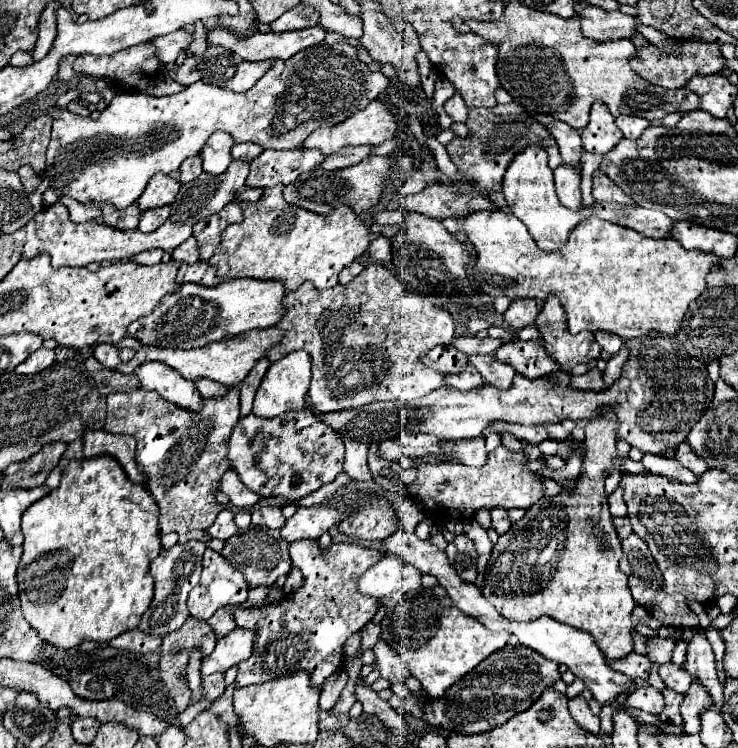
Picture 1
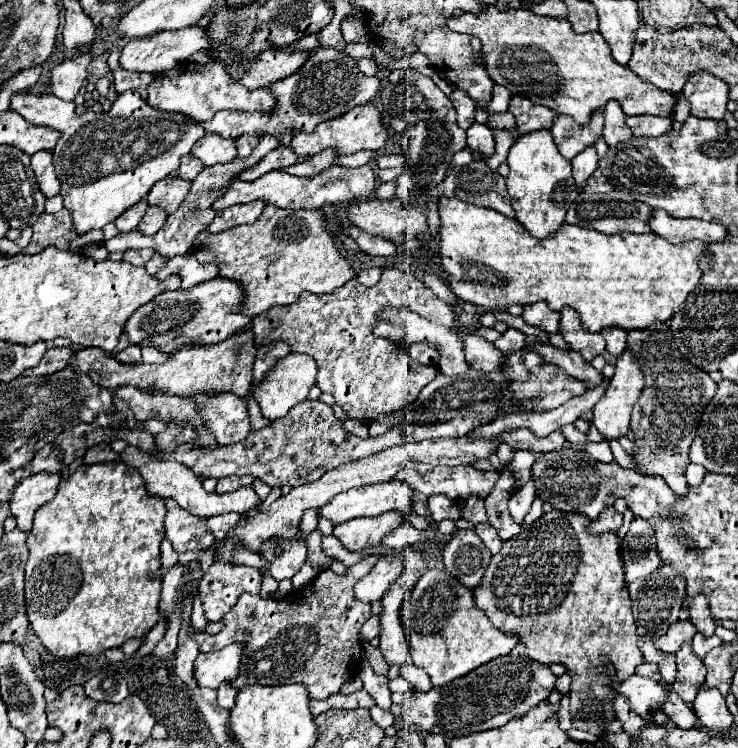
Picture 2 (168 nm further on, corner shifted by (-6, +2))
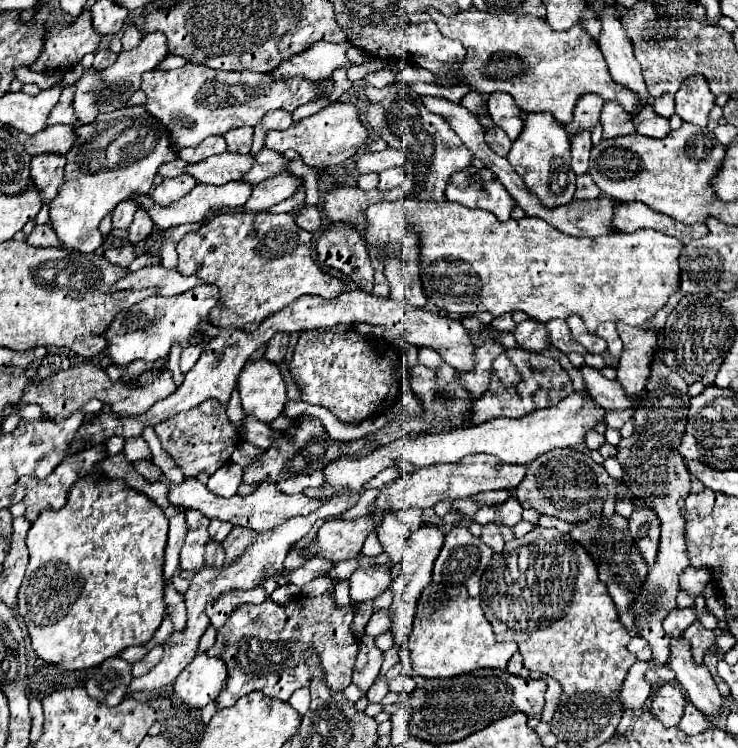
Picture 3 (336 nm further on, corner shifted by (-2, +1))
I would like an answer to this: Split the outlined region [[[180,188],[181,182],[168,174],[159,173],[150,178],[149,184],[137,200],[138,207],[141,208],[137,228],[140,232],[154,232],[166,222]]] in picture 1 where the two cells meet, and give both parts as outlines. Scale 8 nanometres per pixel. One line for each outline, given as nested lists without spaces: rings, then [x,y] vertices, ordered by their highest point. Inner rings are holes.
[[[159,173],[150,178],[140,198],[138,198],[138,207],[141,211],[152,210],[159,206],[172,205],[181,188],[181,182],[171,178],[168,174]]]
[[[171,205],[159,206],[159,208],[152,208],[152,210],[141,211],[139,217],[138,230],[142,233],[154,232],[156,228],[162,226],[171,213]]]

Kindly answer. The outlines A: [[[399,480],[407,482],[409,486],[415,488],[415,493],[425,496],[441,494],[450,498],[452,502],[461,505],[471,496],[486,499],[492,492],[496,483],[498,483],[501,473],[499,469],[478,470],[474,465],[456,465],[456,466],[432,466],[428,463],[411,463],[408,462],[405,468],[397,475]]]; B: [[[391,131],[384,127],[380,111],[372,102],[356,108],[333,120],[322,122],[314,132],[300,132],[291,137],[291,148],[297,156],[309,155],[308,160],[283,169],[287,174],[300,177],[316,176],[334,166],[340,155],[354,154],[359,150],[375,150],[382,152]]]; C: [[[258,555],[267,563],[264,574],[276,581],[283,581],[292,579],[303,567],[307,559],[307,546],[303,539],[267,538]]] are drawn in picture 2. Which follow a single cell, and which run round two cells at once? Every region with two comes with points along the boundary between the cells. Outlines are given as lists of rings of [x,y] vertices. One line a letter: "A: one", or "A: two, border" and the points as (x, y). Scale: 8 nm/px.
A: one
B: two, border (339, 155), (333, 148), (327, 148), (309, 156)
C: one

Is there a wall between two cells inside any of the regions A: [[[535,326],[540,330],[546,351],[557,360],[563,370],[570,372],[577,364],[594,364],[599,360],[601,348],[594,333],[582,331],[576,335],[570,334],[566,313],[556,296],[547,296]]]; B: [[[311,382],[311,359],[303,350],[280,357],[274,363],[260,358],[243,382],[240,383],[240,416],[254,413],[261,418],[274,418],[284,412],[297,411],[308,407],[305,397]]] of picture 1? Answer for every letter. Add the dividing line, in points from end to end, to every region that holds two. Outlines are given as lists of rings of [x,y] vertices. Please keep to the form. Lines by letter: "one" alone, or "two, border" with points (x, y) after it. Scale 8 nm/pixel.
A: one
B: two, border (271, 363), (255, 391), (252, 412)

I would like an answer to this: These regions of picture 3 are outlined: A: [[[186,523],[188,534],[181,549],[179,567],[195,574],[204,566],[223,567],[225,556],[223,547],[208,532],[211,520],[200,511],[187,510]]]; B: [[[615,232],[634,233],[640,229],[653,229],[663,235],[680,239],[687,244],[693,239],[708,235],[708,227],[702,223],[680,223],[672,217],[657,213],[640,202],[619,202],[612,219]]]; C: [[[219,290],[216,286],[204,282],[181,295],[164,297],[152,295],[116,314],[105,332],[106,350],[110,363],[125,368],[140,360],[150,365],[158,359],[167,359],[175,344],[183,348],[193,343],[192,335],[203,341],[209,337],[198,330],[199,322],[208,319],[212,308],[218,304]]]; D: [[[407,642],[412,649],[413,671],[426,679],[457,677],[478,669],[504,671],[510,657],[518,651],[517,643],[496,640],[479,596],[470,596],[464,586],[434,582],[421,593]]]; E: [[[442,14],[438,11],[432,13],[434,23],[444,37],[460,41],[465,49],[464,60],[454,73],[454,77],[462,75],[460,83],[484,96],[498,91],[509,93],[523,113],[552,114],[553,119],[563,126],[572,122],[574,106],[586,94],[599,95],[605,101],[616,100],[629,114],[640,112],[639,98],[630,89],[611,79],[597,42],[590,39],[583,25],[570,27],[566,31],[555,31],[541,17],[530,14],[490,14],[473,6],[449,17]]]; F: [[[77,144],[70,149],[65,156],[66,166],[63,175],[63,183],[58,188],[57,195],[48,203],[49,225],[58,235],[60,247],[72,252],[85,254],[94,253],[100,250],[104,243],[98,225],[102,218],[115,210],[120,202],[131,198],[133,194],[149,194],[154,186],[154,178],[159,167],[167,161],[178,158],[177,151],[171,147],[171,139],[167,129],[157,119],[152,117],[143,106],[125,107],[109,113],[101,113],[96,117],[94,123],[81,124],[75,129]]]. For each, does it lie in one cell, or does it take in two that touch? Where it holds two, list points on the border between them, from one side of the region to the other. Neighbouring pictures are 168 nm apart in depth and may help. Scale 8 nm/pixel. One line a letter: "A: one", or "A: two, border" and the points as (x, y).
A: one
B: one
C: one
D: one
E: one
F: one

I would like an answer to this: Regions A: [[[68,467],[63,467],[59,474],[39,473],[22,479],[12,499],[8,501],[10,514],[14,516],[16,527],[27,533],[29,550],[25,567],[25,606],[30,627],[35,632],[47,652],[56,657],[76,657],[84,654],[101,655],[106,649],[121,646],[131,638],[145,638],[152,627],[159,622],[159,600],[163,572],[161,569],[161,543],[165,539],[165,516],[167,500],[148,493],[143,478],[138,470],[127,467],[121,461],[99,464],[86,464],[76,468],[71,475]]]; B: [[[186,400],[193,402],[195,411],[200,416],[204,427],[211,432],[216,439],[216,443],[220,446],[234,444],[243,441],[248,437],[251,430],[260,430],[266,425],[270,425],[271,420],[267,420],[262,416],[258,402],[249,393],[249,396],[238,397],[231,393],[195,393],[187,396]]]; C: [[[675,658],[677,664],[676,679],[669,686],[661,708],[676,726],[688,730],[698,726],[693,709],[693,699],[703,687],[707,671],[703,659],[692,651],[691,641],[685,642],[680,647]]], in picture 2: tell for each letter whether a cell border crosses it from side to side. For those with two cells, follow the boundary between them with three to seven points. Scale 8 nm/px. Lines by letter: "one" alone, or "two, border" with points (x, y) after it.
A: two, border (69, 476), (57, 486), (53, 497), (33, 514), (32, 524), (27, 533)
B: two, border (243, 397), (248, 415), (248, 423), (252, 429)
C: two, border (668, 689), (675, 691), (692, 705)

